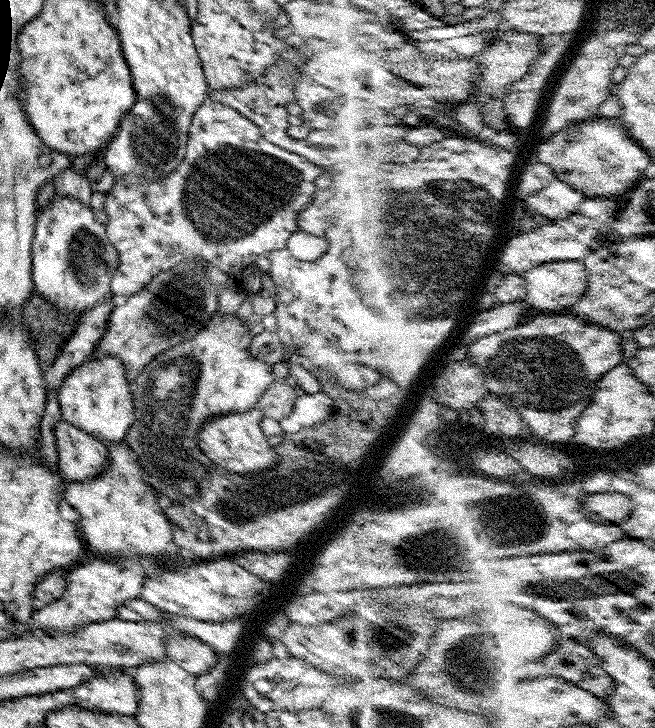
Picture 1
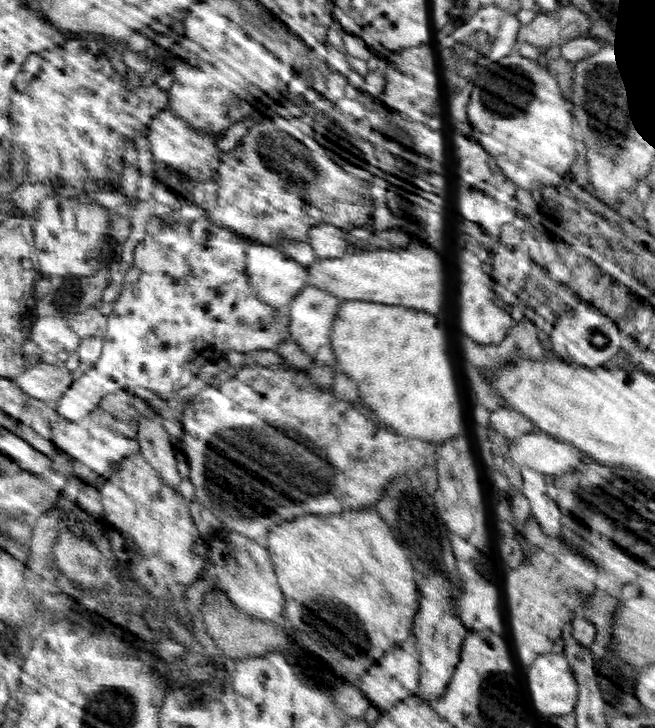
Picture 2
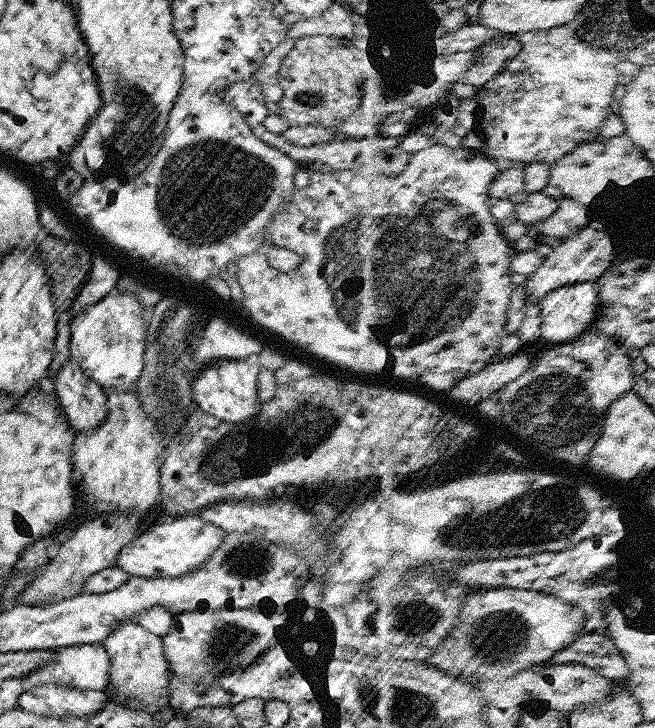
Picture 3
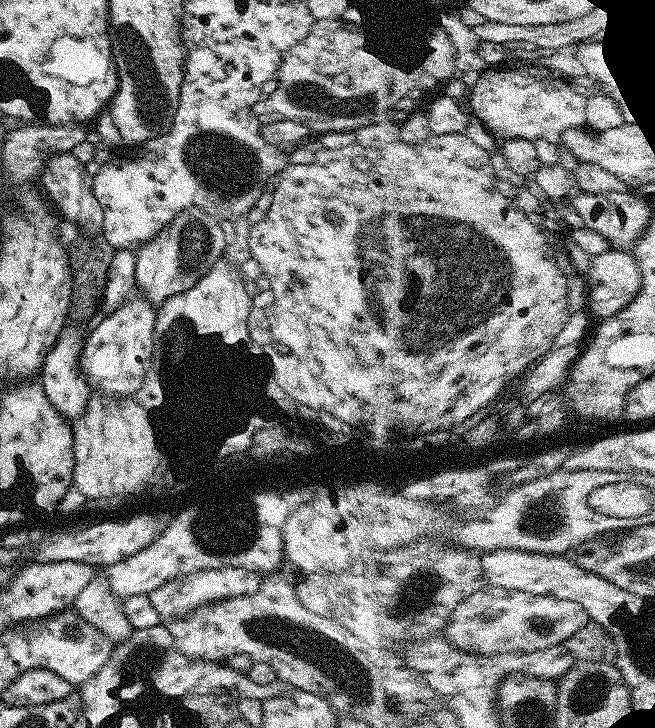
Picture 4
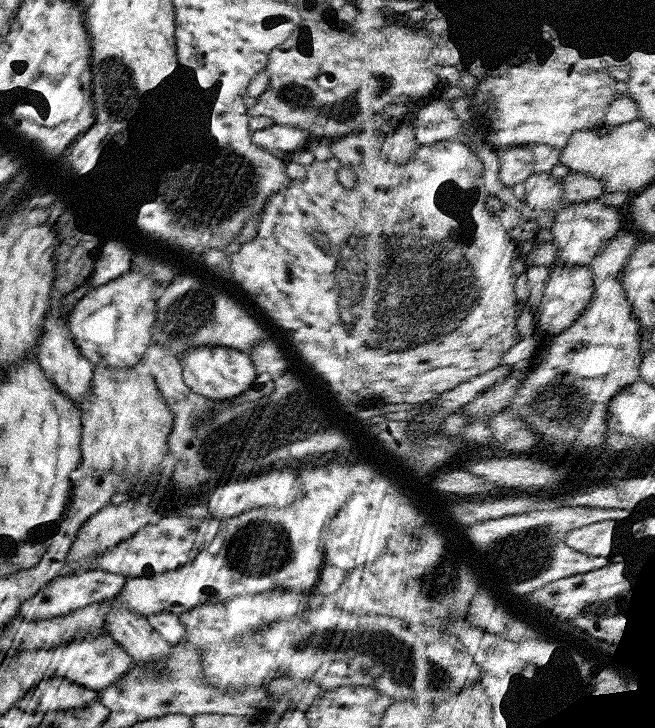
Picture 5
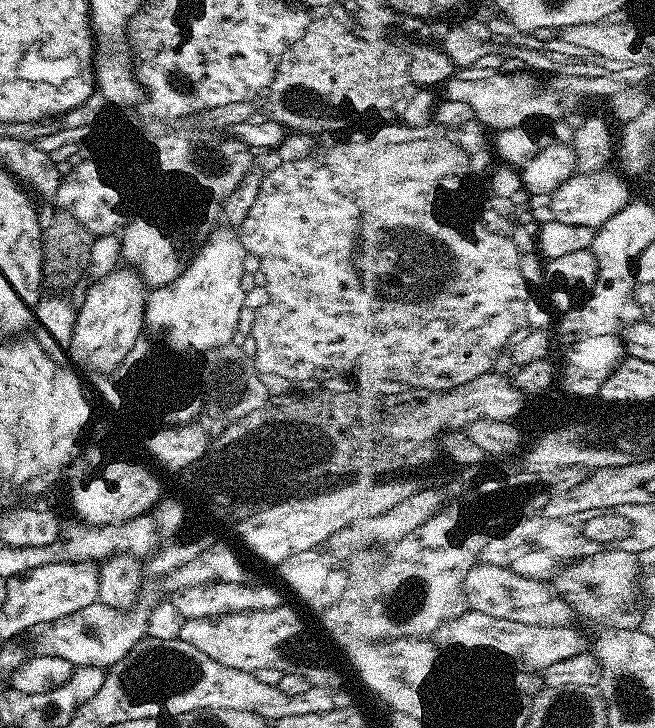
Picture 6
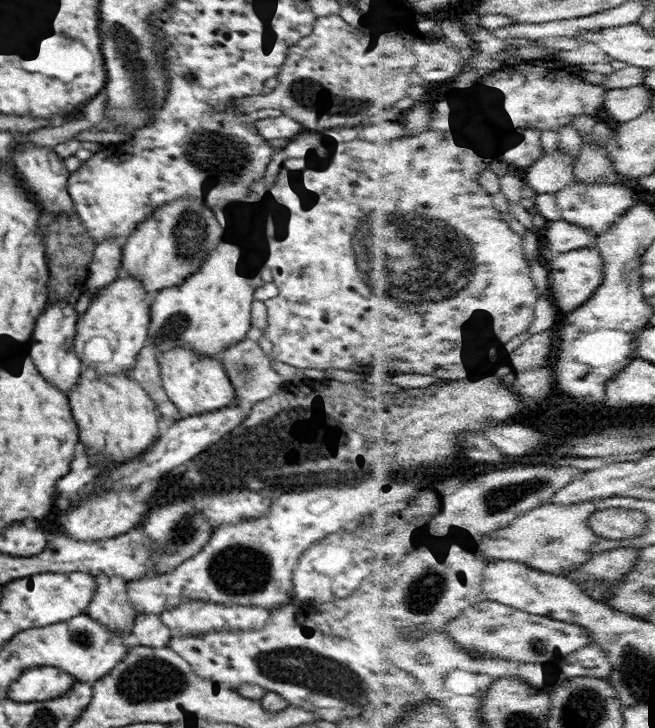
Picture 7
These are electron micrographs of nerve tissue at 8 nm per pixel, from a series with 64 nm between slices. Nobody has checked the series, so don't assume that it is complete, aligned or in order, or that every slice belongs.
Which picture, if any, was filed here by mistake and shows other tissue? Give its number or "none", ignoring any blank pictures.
2

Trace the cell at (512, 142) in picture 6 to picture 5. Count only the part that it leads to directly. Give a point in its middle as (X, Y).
(517, 165)

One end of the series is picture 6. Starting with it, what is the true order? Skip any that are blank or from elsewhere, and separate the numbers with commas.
6, 7, 4, 5, 3, 1

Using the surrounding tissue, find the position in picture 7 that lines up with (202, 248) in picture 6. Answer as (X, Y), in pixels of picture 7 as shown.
(210, 242)

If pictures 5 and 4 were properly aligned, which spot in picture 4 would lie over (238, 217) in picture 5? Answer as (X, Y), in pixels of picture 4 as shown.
(251, 201)

